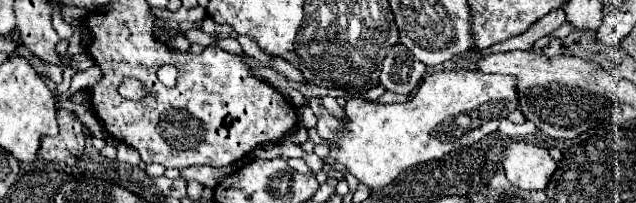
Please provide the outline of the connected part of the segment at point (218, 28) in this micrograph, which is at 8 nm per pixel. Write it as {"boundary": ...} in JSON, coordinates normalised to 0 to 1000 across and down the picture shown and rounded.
{"boundary":[[[324,89],[321,108],[318,108],[318,148],[321,158],[327,158],[327,167],[352,167],[355,153],[355,167],[362,167],[365,158],[365,138],[357,123],[346,123],[340,118],[336,99],[330,99],[330,89]]]}

